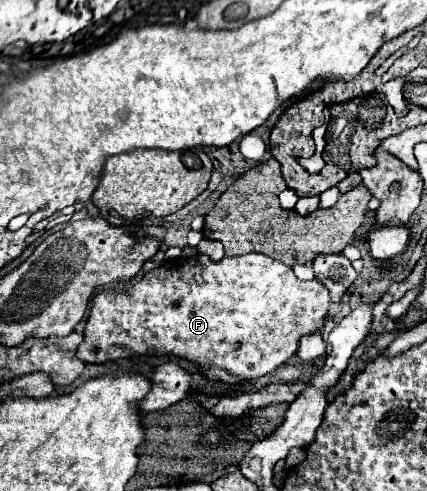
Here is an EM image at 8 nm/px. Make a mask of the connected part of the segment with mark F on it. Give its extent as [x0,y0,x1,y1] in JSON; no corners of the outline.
[77,253,329,383]

